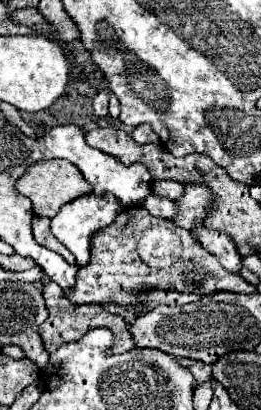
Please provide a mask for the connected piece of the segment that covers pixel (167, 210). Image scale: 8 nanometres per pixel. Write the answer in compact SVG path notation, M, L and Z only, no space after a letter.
M150 195L142 205L148 209L150 215L154 215L154 217L162 217L162 219L174 219L174 215L178 213L178 205L176 205L176 201L162 199L162 197L156 197L156 195Z

